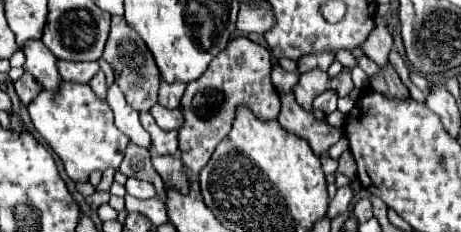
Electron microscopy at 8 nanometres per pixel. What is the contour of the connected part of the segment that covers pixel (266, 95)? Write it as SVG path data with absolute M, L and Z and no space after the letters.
M235 37L227 43L225 51L221 51L221 55L209 63L201 79L187 85L181 99L185 123L179 129L179 151L191 175L199 175L199 171L209 163L217 143L221 143L221 139L225 139L229 133L237 107L249 107L257 119L277 119L281 111L281 97L271 83L271 69L273 63L267 47L253 43L247 37Z

